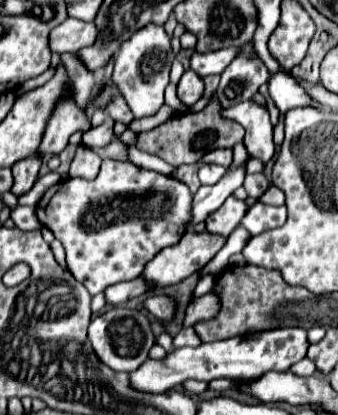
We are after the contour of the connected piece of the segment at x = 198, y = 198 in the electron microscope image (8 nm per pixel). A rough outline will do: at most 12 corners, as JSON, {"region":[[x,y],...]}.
{"region":[[245,163],[193,197],[193,225],[243,185]]}

